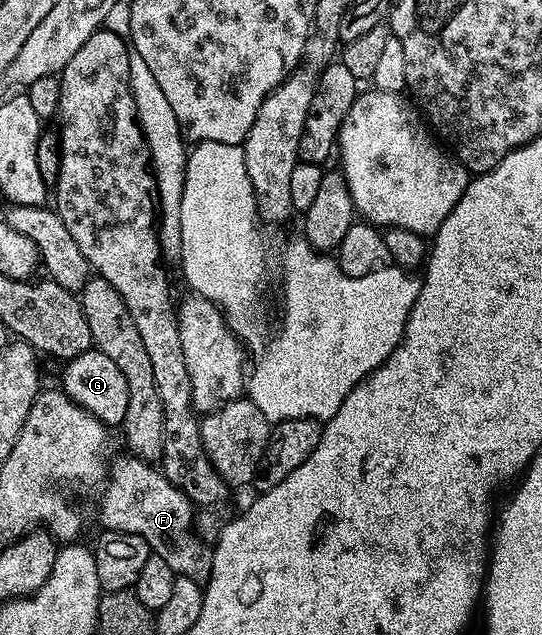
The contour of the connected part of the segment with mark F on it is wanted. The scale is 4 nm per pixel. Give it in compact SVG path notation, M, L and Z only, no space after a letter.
M134 455L119 457L110 462L109 476L102 486L103 498L99 501L99 521L104 526L104 530L112 533L136 533L149 543L152 554L165 563L181 577L188 577L200 583L206 582L211 575L211 549L203 546L197 538L191 534L191 512L193 506L176 485L169 483L167 477L154 464L140 461Z

